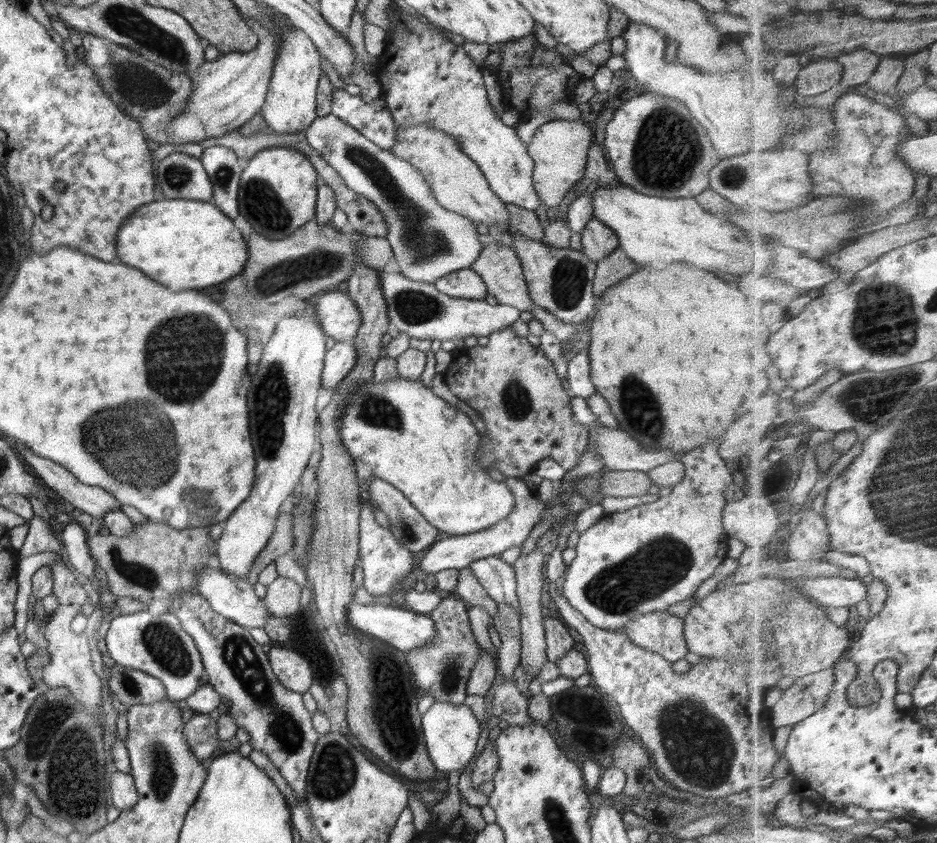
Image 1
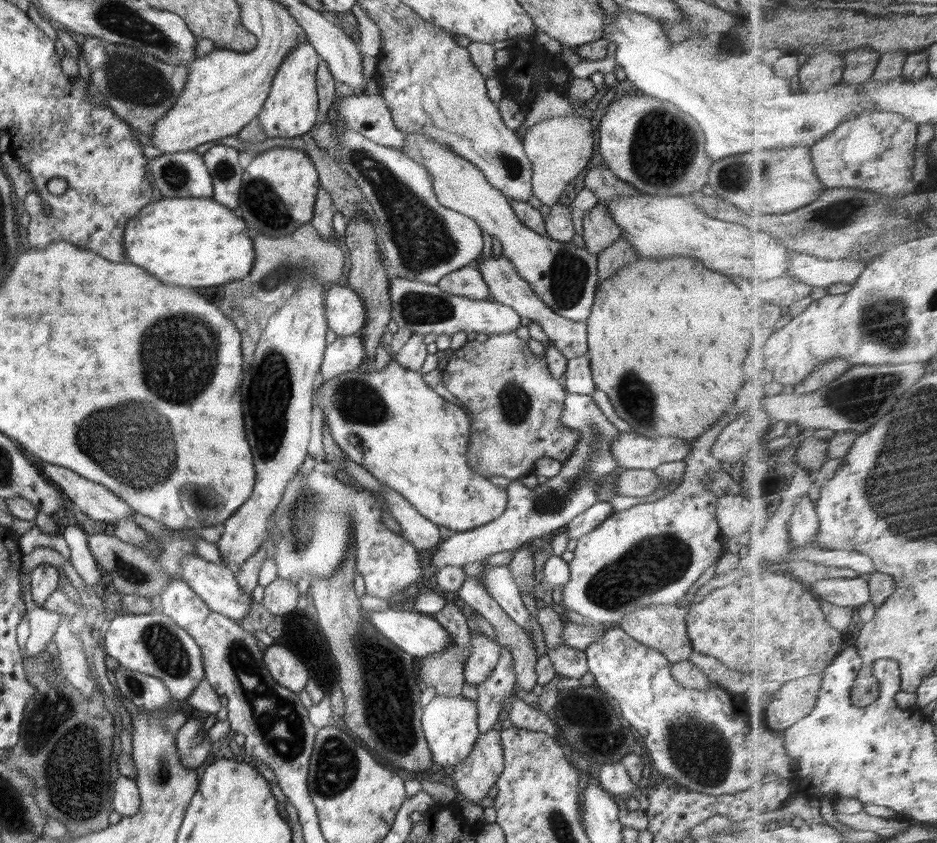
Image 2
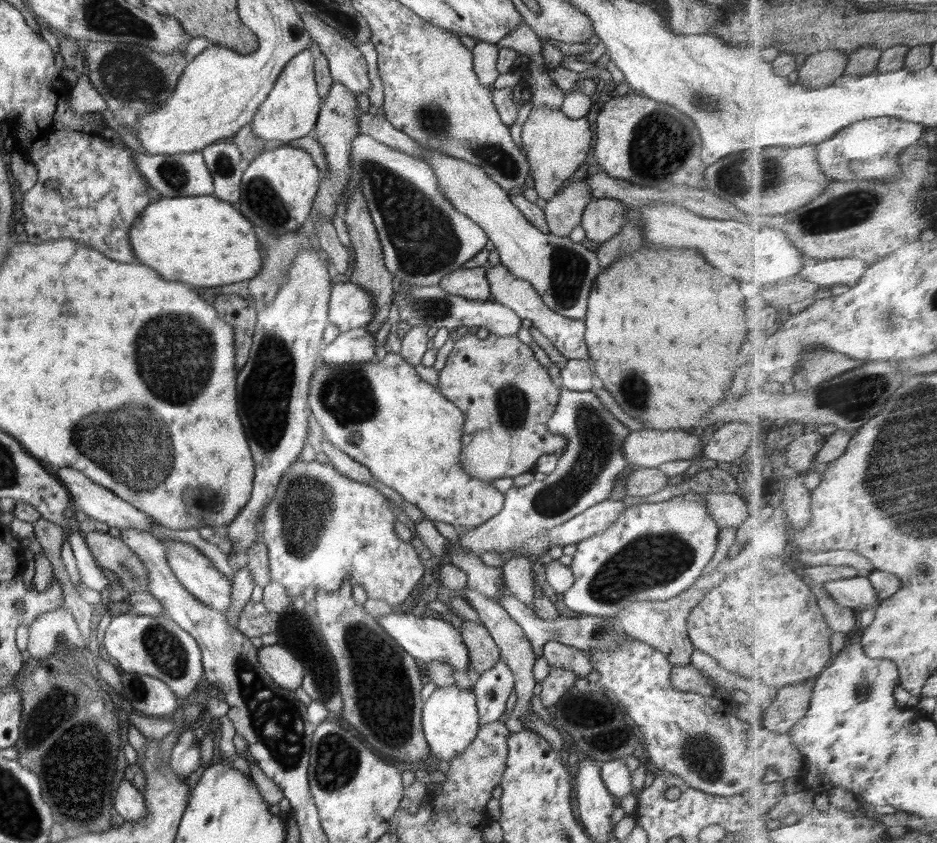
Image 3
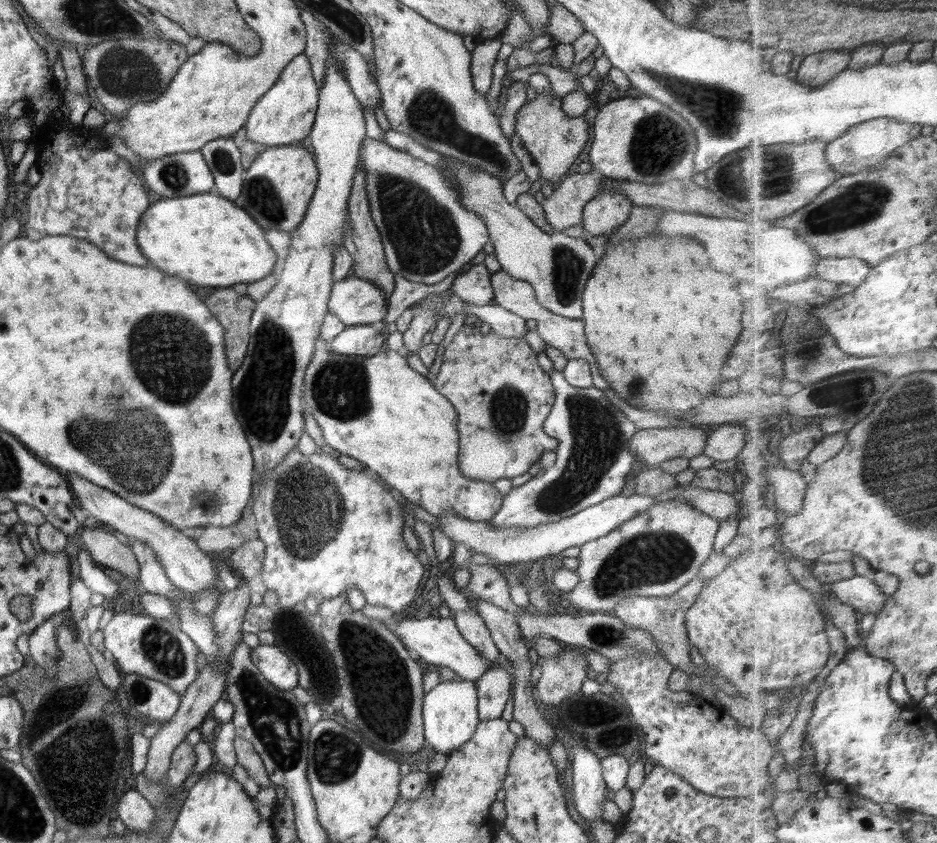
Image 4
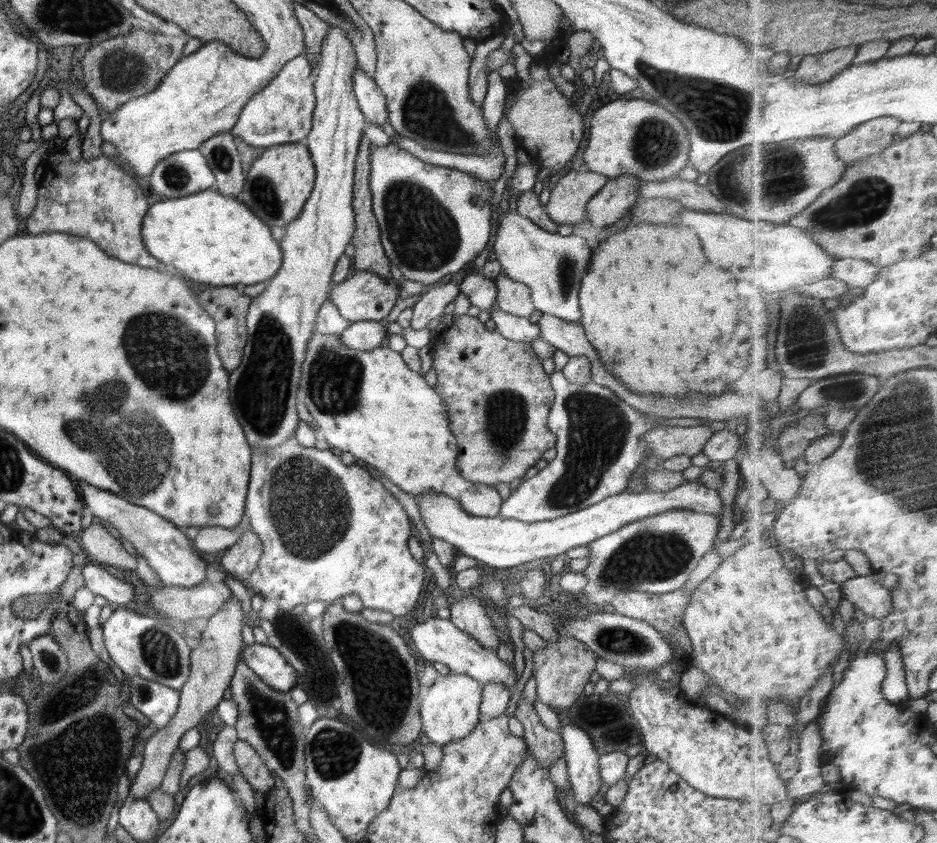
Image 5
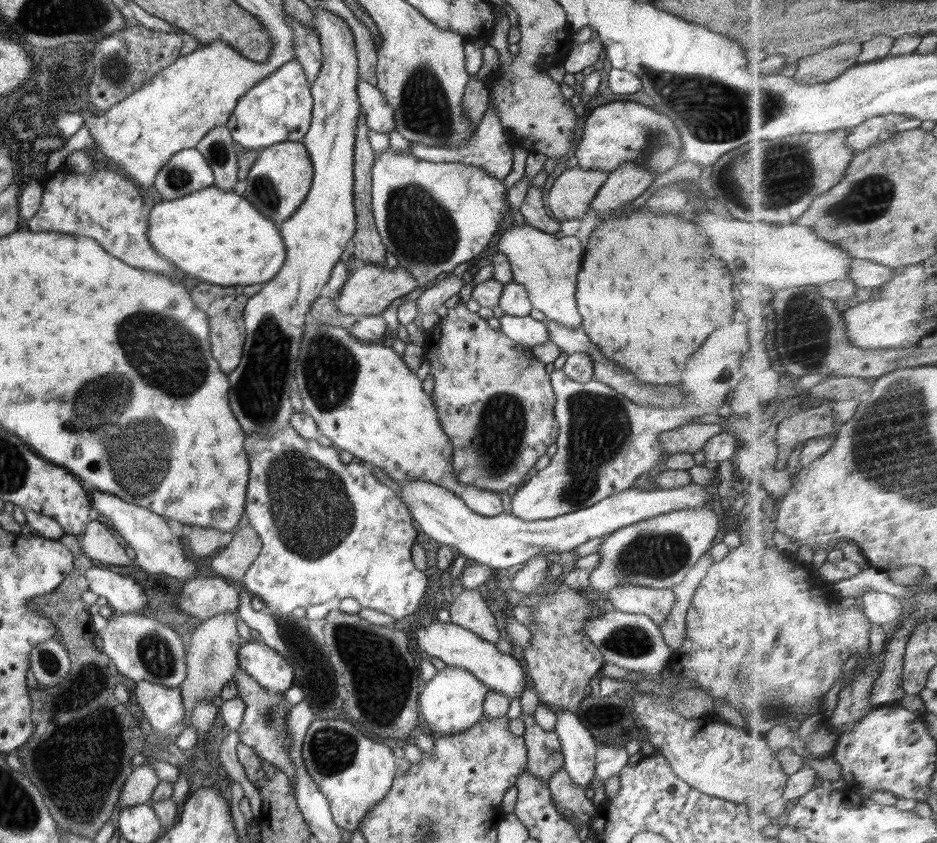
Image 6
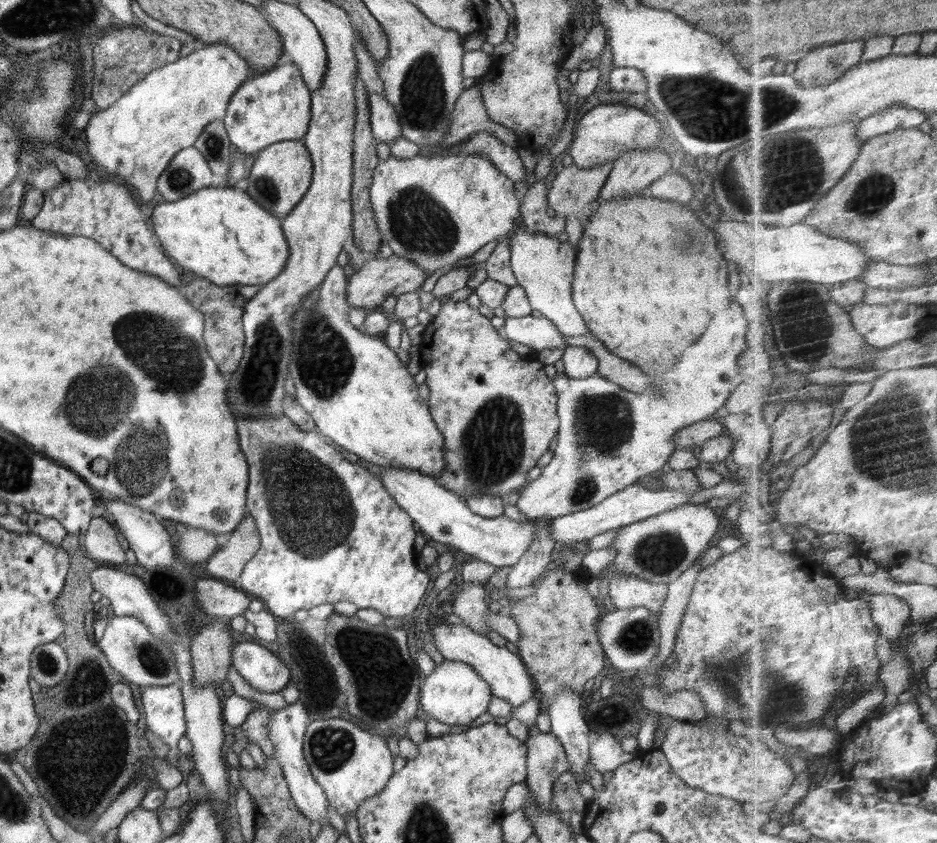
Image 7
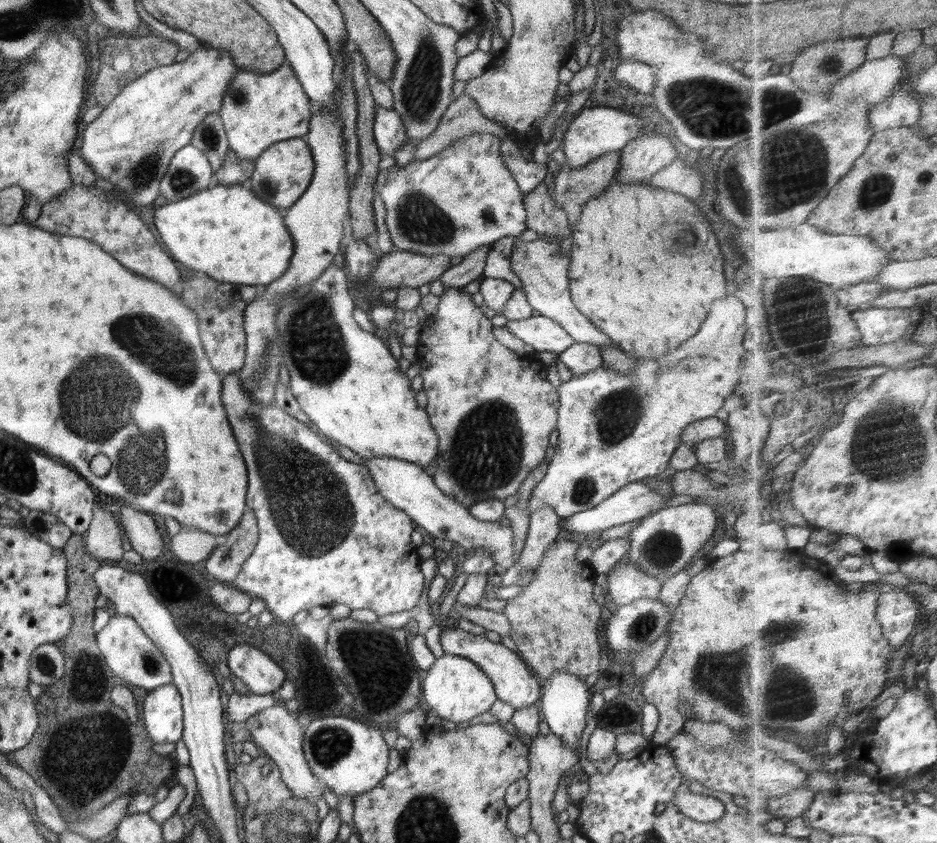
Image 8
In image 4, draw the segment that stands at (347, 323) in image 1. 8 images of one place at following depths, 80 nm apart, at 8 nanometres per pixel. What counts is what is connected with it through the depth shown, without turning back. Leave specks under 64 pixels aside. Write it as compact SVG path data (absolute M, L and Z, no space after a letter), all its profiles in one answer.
M363 278L335 281L328 311L335 314L346 327L371 325L383 321L388 306L385 292Z

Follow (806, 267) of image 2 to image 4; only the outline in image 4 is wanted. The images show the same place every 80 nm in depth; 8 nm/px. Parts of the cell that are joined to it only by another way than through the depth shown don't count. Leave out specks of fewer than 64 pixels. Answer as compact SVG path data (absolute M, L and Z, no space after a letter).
M824 257L816 268L815 276L830 282L859 287L874 270L874 266L857 257Z

